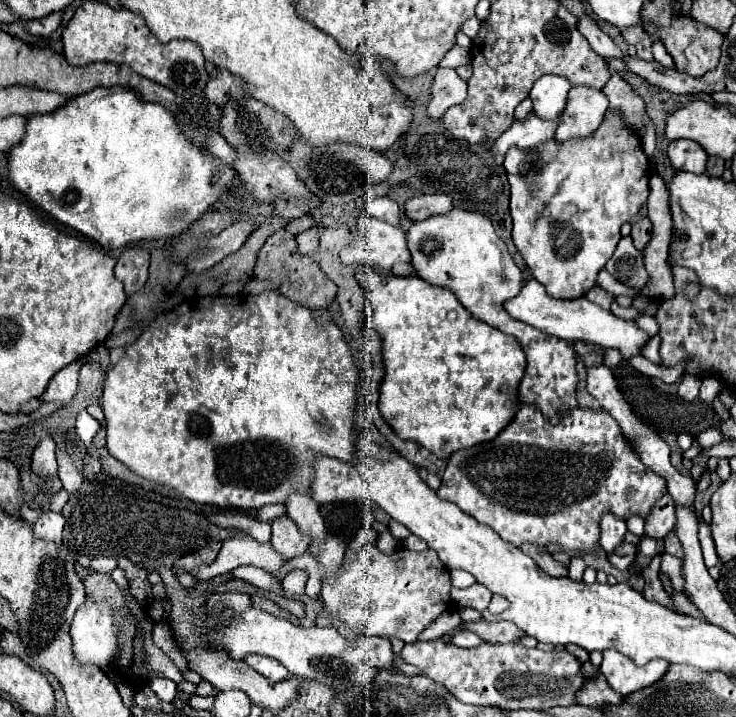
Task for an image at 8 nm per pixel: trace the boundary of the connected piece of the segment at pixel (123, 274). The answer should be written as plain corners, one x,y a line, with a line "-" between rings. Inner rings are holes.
129,247
115,265
115,277
125,285
125,295
131,297
147,281
151,257
141,247

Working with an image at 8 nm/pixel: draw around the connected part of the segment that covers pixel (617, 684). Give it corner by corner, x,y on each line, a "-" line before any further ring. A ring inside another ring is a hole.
605,649
603,663
599,669
607,677
613,691
621,695
629,695
633,691
639,691
659,681
667,671
667,667
669,667
669,661
665,659
653,659
643,667
637,667
629,657
621,655
619,651

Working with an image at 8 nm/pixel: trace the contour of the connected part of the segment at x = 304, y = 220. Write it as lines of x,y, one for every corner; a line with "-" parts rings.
307,215
307,217
299,217
299,219
293,219
293,221
289,223
287,231
291,231
293,235
297,235
297,233
301,233
301,231
307,231
309,227
313,227
313,219
311,219
311,215

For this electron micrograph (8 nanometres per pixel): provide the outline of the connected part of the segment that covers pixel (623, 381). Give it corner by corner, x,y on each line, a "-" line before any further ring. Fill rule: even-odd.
619,363
615,367
611,367
617,383
619,383
619,389
621,393
625,395
627,403
631,405
633,413
649,427
653,427
659,435
663,433
687,433
687,435
699,435
703,433
705,429
713,427
715,425
715,411
713,407
709,405
703,405
701,401
693,401
693,403
687,403
683,401
675,391
677,391
677,383
673,385
667,385
663,383
661,379
655,379
655,377
647,377
647,375
641,375
639,371
631,369
629,365
625,363

